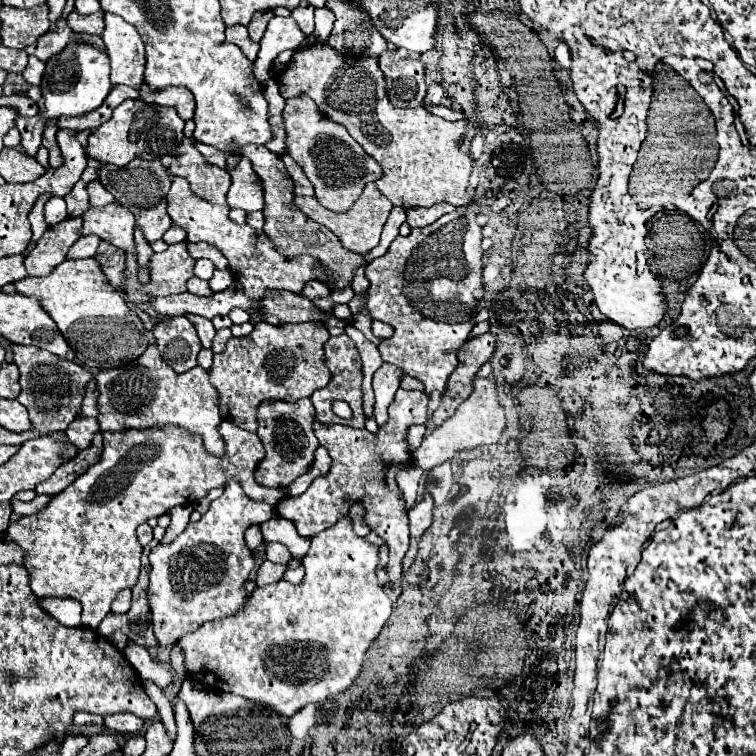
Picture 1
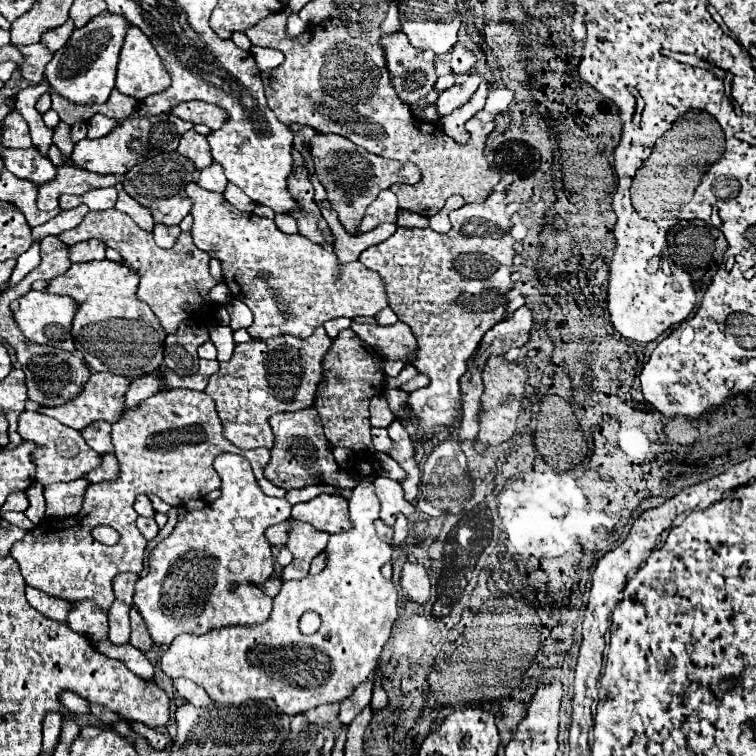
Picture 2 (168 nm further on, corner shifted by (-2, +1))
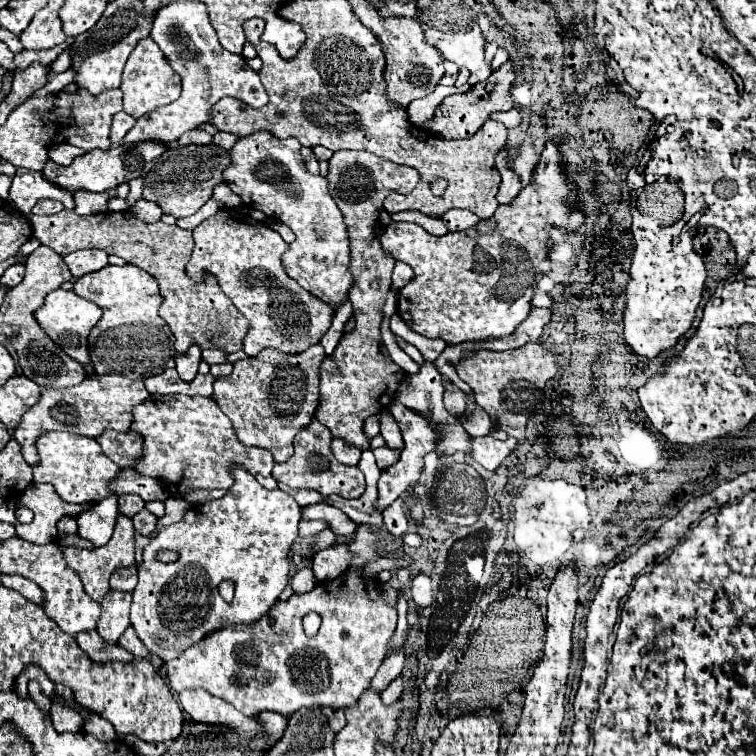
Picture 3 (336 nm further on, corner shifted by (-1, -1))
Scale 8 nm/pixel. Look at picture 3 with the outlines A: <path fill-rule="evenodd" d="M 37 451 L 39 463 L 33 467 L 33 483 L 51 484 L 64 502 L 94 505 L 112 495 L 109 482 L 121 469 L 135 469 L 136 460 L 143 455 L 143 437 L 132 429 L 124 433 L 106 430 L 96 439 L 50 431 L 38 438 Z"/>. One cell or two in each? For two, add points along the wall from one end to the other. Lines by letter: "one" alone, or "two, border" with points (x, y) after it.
A: two, border (95, 439), (101, 449), (120, 469)

